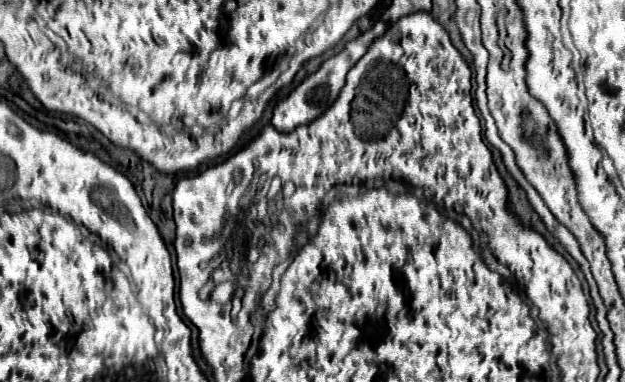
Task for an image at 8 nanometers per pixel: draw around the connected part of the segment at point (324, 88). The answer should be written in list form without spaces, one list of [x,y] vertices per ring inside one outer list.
[[[378,19],[368,31],[360,33],[356,39],[352,39],[350,43],[346,43],[346,47],[344,47],[338,55],[334,55],[334,57],[330,57],[328,61],[324,61],[324,63],[318,67],[318,71],[310,73],[300,85],[296,85],[286,97],[282,97],[282,99],[276,103],[276,107],[274,107],[274,111],[272,111],[272,125],[274,125],[278,131],[292,131],[292,129],[296,129],[296,127],[300,127],[300,125],[306,125],[306,123],[314,121],[318,115],[322,115],[322,113],[336,101],[340,89],[344,87],[348,69],[350,69],[352,65],[356,65],[356,61],[368,51],[370,43],[372,43],[376,37],[380,37],[388,27],[390,27],[388,21]]]

